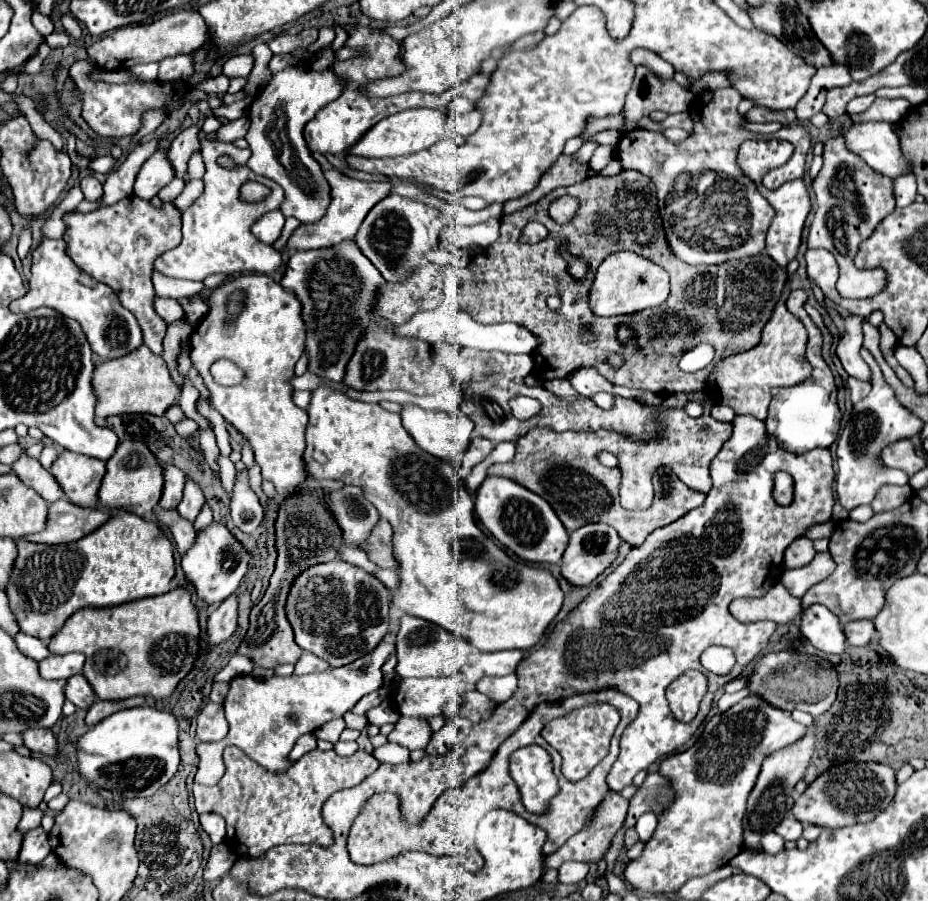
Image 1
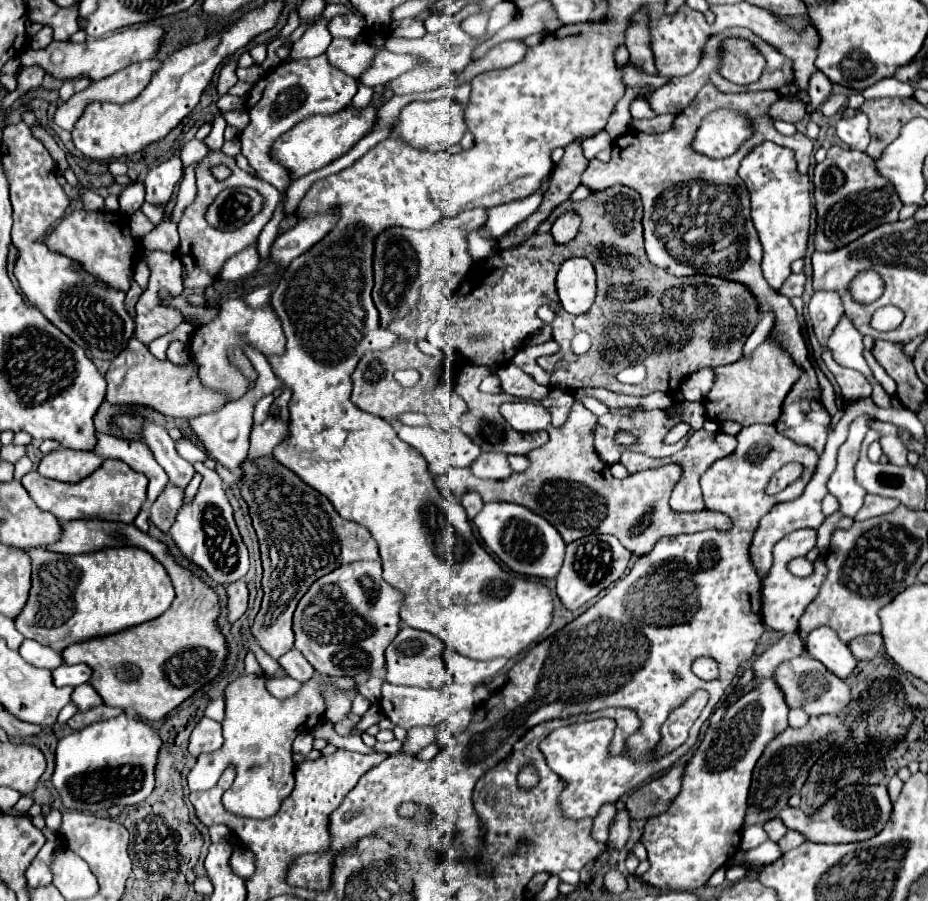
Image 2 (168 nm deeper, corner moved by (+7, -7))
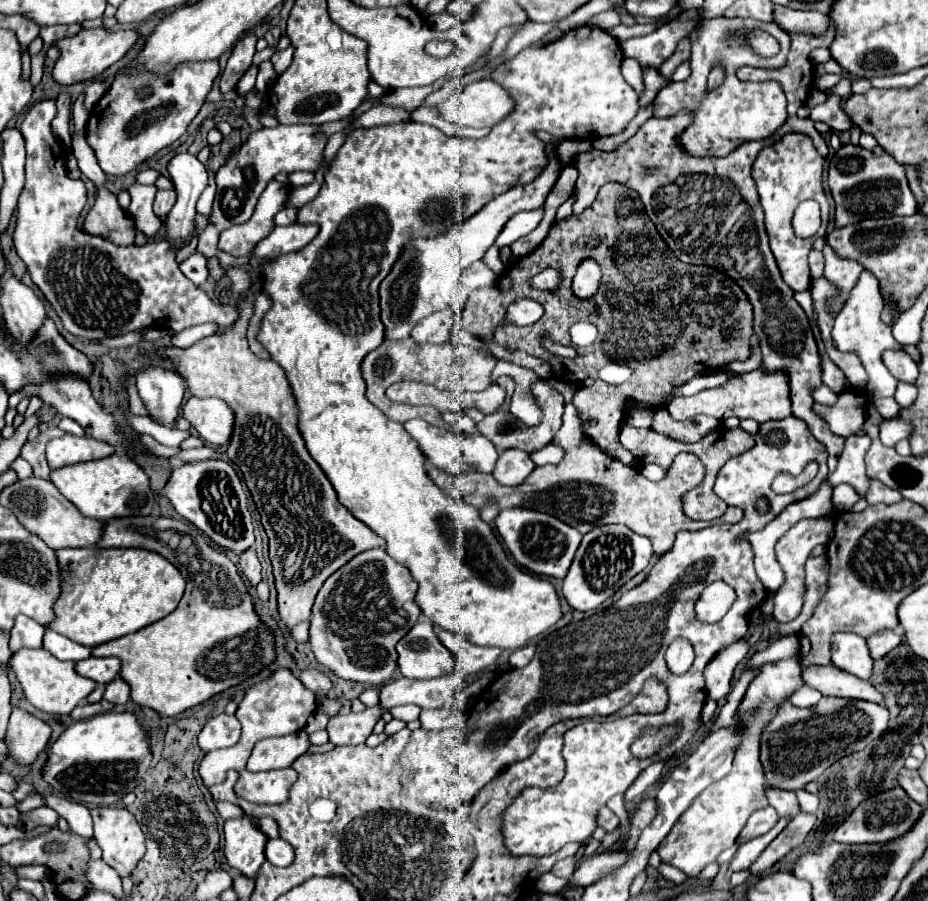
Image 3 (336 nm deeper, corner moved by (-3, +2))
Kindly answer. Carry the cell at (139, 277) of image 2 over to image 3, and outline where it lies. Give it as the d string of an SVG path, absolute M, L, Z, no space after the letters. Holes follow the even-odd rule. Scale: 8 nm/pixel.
M134 183L128 189L128 193L132 197L128 215L132 217L134 227L140 229L146 237L154 237L158 233L158 229L162 227L160 219L152 213L152 201L154 201L154 195L156 195L156 187Z

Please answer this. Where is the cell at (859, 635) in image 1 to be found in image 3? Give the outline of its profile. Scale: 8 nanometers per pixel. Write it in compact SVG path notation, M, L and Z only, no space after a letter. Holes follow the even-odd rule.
M878 631L874 635L870 635L868 639L868 647L870 647L870 655L872 659L880 659L886 653L890 653L894 647L898 647L902 643L902 637L896 631Z

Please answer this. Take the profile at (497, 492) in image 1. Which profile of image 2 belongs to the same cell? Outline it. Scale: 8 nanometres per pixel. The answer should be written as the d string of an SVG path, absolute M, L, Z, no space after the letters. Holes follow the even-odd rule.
M488 502L474 518L474 524L484 540L484 544L514 572L524 576L538 576L538 578L554 578L564 560L566 544L552 528L548 520L538 516L536 512L528 510L520 504L504 504L504 502Z

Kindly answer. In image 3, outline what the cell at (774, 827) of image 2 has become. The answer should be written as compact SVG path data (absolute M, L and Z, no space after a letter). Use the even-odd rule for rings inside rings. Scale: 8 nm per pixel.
M768 787L766 799L778 811L778 815L796 815L800 811L796 795L792 791L778 791L774 787Z

